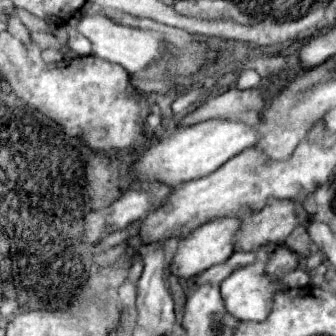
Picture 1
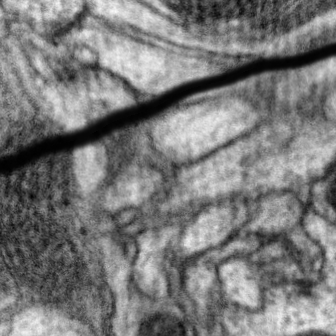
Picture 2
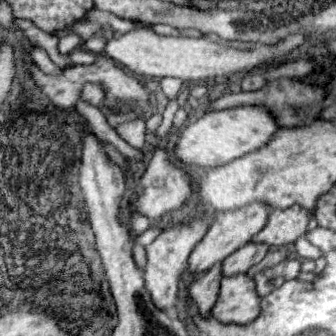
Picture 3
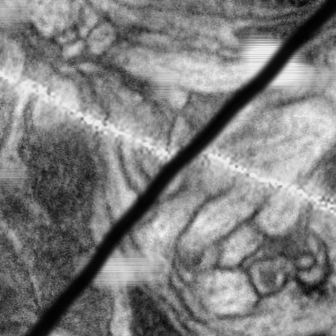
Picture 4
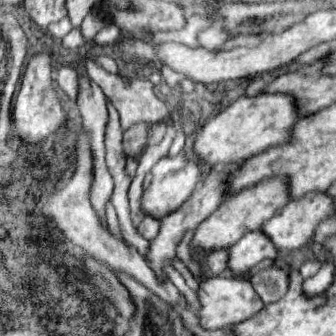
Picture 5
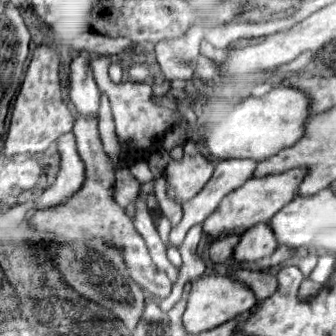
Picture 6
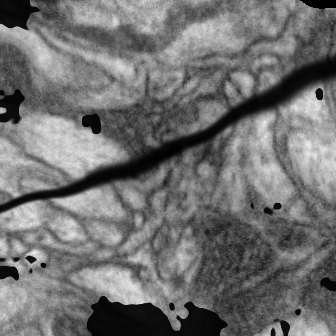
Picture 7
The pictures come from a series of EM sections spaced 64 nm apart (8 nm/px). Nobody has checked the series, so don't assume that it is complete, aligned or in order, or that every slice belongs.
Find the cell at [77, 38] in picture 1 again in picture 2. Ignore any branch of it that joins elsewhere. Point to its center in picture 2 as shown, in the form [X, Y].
[86, 58]

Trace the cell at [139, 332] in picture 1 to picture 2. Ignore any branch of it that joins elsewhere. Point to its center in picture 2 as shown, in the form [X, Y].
[154, 242]

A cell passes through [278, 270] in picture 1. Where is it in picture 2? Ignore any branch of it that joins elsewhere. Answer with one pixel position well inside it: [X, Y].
[275, 251]

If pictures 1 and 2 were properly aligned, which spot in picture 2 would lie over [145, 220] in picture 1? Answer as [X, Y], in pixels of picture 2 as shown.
[139, 208]

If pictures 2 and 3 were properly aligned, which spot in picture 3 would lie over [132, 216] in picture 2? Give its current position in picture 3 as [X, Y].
[144, 226]

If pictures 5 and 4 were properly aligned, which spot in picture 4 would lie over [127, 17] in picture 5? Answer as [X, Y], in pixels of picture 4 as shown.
[139, 32]

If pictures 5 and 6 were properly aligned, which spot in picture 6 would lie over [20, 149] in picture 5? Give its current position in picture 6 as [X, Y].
[19, 154]

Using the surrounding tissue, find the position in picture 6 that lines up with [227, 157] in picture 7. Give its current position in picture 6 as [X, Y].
[108, 175]

